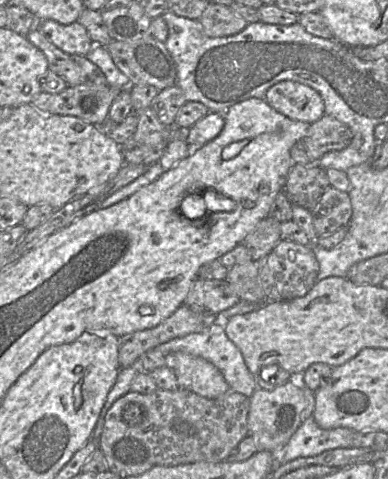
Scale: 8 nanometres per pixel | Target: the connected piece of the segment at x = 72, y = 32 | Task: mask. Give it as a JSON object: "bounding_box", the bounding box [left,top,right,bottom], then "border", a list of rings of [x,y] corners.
{"bounding_box":[39,20,95,56],"border":[[[44,20],[39,30],[67,54],[86,56],[95,46],[85,27],[78,21],[62,25],[54,20]]]}

